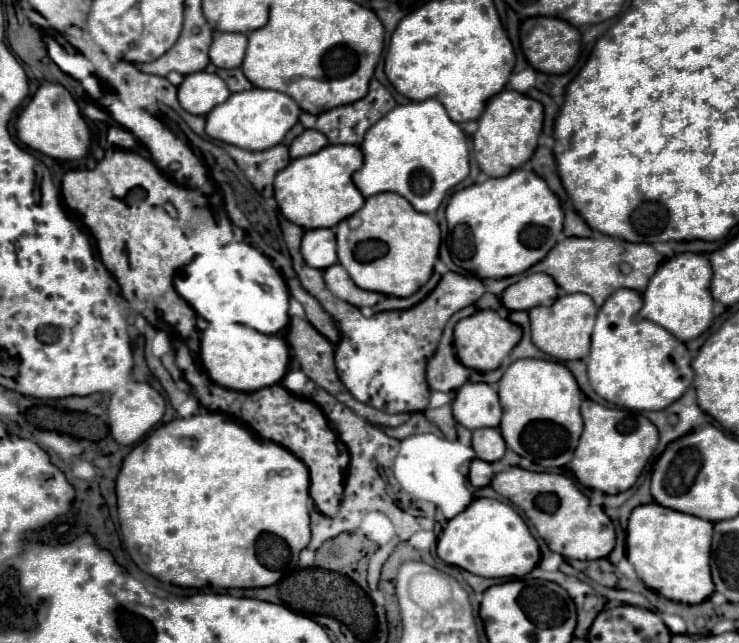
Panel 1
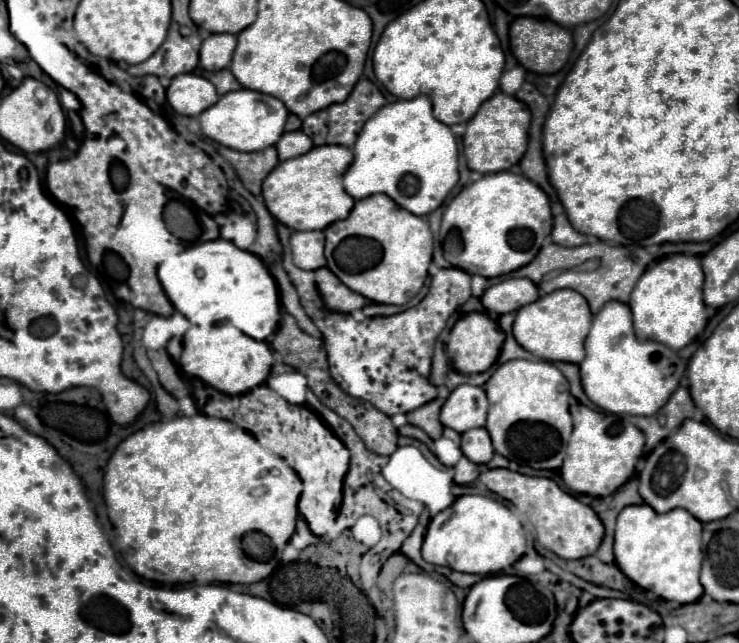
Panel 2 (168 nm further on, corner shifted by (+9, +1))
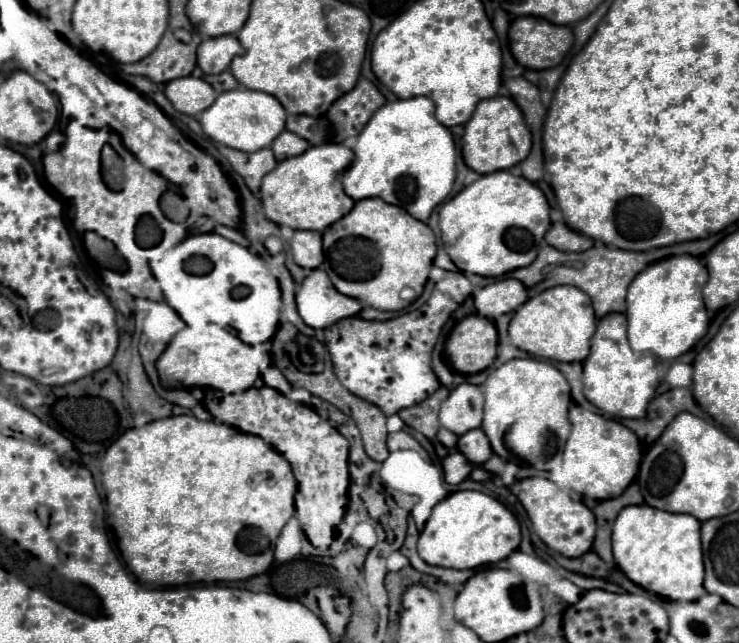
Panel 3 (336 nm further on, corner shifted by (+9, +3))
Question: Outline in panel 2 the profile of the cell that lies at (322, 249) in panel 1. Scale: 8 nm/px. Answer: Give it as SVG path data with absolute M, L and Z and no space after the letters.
M321 230L315 232L293 232L291 234L291 254L293 264L303 270L317 270L325 266L323 256L325 234Z

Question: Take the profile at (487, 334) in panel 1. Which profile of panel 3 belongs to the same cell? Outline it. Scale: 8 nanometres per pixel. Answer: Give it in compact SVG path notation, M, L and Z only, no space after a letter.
M473 314L453 328L445 348L453 370L459 374L477 374L493 364L495 346L497 328L493 322Z

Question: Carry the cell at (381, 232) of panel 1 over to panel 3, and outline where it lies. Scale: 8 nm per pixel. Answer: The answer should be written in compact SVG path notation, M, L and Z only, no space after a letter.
M365 198L355 202L347 216L323 232L323 254L325 262L321 268L329 274L333 286L341 294L351 296L375 310L397 312L407 308L423 292L435 258L435 236L427 224L411 218L407 210L399 210L399 206L391 206L381 198Z

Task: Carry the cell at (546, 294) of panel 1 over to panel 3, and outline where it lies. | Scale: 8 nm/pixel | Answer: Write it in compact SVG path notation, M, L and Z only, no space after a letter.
M505 278L483 286L475 294L475 308L479 316L497 318L501 314L513 312L527 300L525 286L515 278Z

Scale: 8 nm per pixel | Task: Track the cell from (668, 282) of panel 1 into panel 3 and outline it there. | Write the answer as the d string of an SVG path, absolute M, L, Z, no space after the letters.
M689 254L671 256L649 264L627 288L627 334L633 352L653 354L659 362L671 362L689 352L697 340L707 334L707 308L703 304L703 286L707 282L705 264Z

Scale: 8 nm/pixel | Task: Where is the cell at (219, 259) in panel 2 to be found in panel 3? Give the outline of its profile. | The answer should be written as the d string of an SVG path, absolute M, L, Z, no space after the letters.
M215 232L191 236L179 242L175 248L171 248L167 256L163 256L159 262L153 264L153 276L157 278L163 290L163 300L181 316L181 320L187 326L197 326L197 324L207 324L207 322L227 324L235 328L237 336L245 344L251 344L251 346L267 342L277 330L279 310L281 310L281 290L279 290L277 280L269 274L265 262L257 254L249 252L247 248Z

